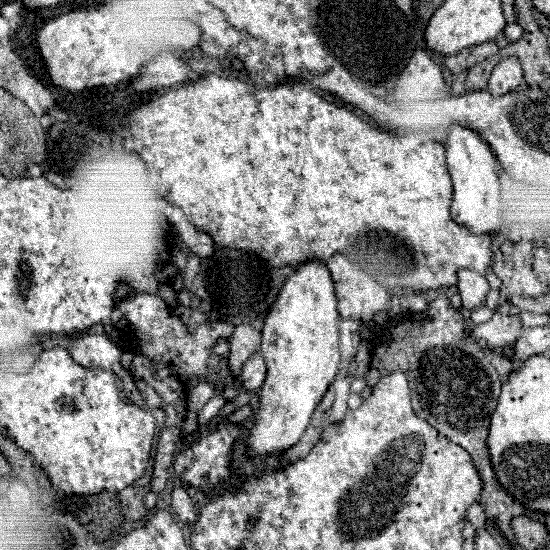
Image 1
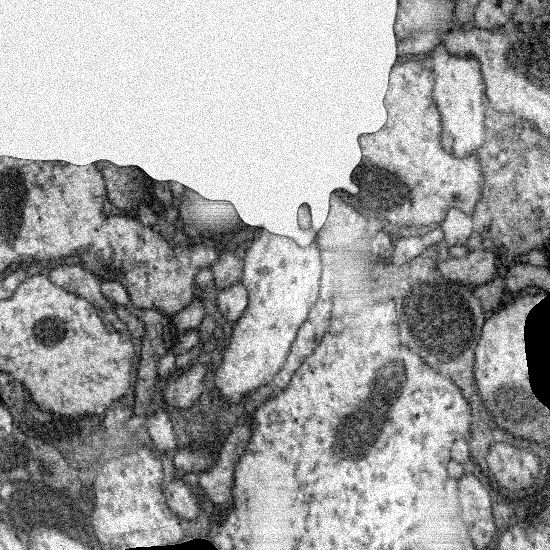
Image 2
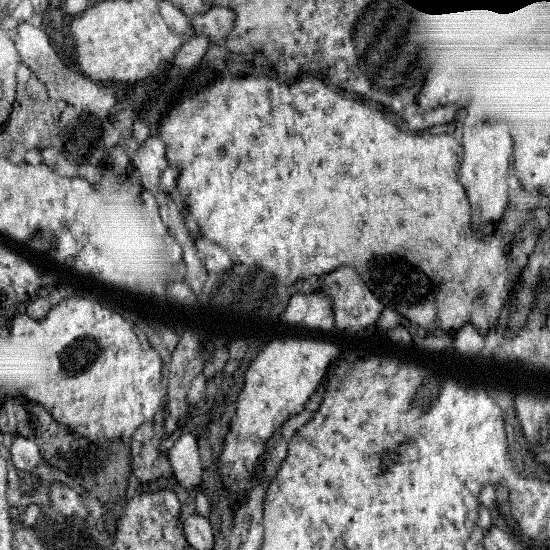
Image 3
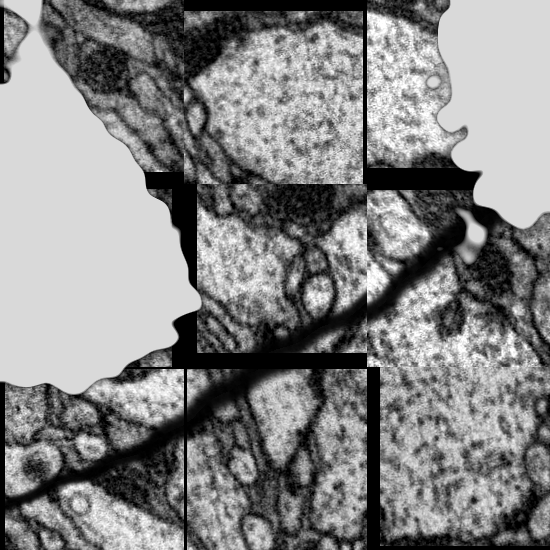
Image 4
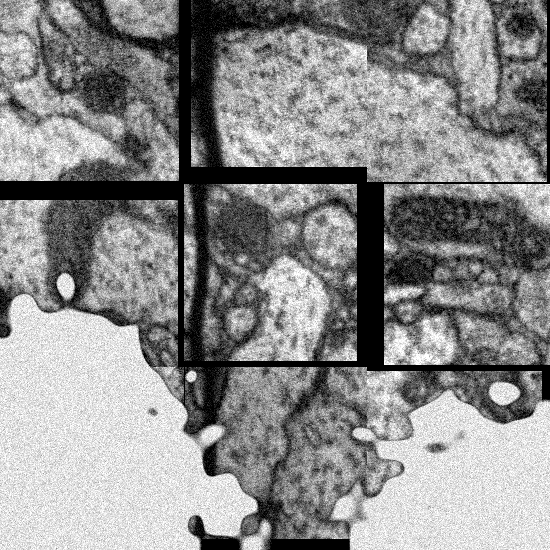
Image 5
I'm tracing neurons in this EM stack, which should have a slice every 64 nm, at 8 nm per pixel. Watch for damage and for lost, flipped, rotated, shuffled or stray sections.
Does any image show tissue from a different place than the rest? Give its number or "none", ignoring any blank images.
none

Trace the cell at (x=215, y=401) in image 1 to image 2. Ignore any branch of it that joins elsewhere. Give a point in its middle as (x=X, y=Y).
(x=185, y=343)

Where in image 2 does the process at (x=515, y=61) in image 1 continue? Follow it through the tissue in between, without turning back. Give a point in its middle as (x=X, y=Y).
(x=497, y=8)

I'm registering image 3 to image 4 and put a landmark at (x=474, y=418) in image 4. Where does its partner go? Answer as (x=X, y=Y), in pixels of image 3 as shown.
(x=422, y=500)

